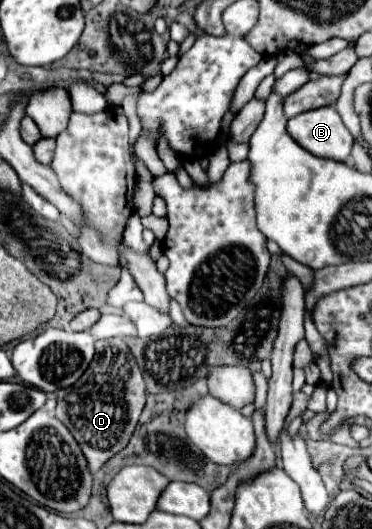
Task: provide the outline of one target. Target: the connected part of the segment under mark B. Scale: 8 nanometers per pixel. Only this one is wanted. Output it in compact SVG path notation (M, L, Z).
M319 107L287 121L289 135L309 153L335 161L347 161L353 135L343 125L335 107Z

